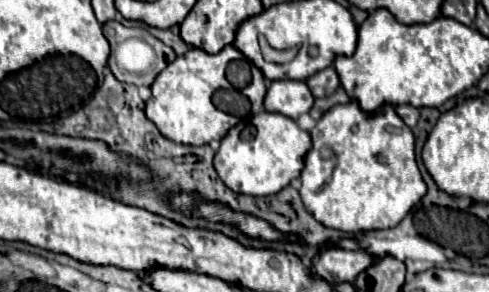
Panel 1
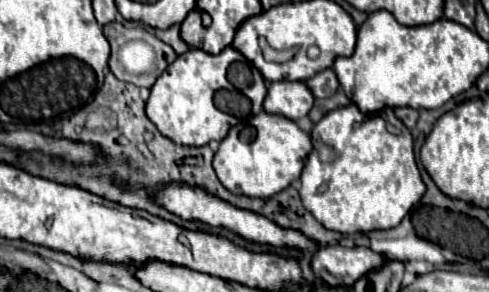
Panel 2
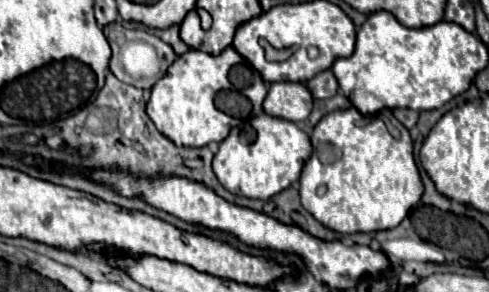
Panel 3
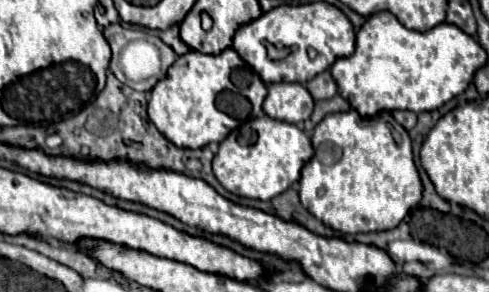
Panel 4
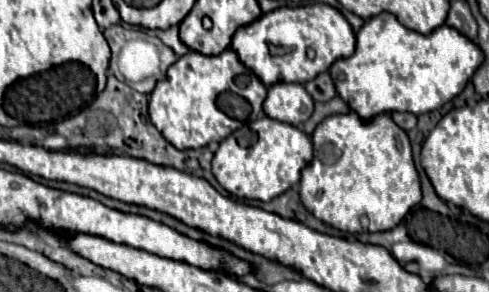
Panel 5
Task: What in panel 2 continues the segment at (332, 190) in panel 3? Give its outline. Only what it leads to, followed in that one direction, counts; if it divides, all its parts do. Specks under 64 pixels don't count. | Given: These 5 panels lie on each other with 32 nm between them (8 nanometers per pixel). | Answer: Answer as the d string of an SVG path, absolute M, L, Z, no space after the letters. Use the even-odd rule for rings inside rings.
M354 104L336 108L312 128L312 146L314 150L310 152L300 176L300 198L304 208L308 208L308 212L312 212L312 216L328 230L352 234L394 228L424 194L424 182L412 152L410 130L400 124L390 108L382 108L374 114L362 114ZM358 168L364 170L366 176L358 176Z

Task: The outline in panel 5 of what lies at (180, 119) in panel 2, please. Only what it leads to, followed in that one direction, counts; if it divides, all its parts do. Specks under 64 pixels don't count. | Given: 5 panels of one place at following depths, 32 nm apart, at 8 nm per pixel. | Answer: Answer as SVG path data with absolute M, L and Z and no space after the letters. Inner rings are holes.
M228 48L226 52L218 56L204 56L198 52L188 52L186 56L178 58L168 68L166 78L160 80L154 92L150 94L150 120L158 128L158 132L178 150L180 148L204 148L210 142L220 142L226 136L230 136L236 128L242 126L242 122L226 116L216 106L218 94L226 90L232 90L240 94L242 98L250 100L251 121L264 116L262 102L266 98L266 88L256 75L242 66L242 62L238 60L236 52L232 52L232 48ZM236 76L250 78L249 82L244 84L244 88L236 82Z

